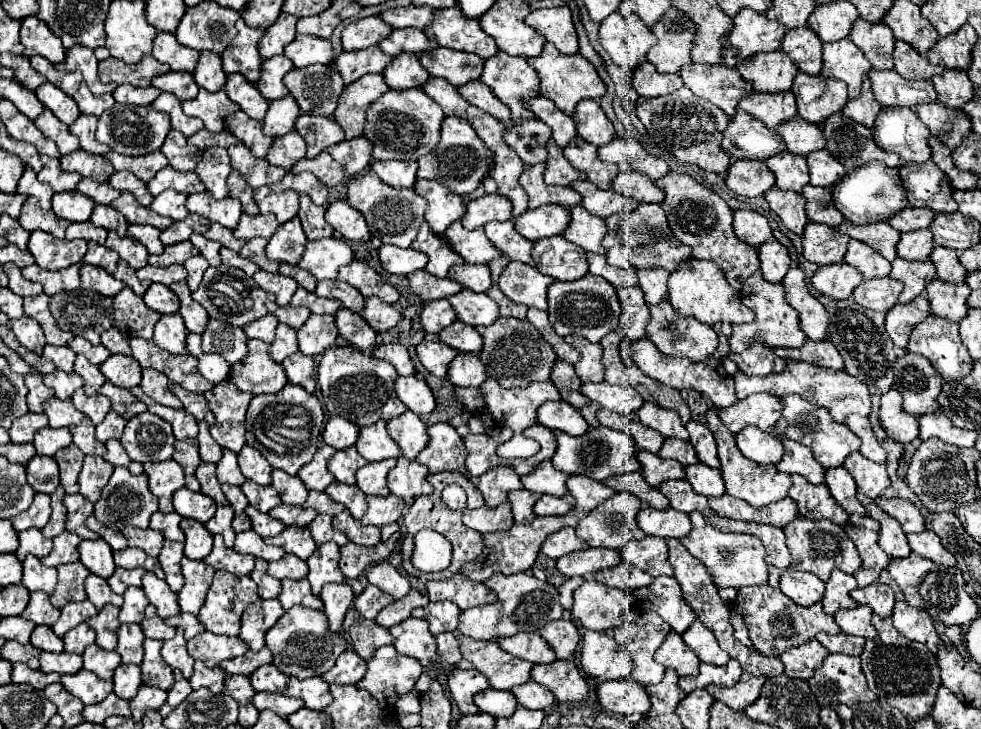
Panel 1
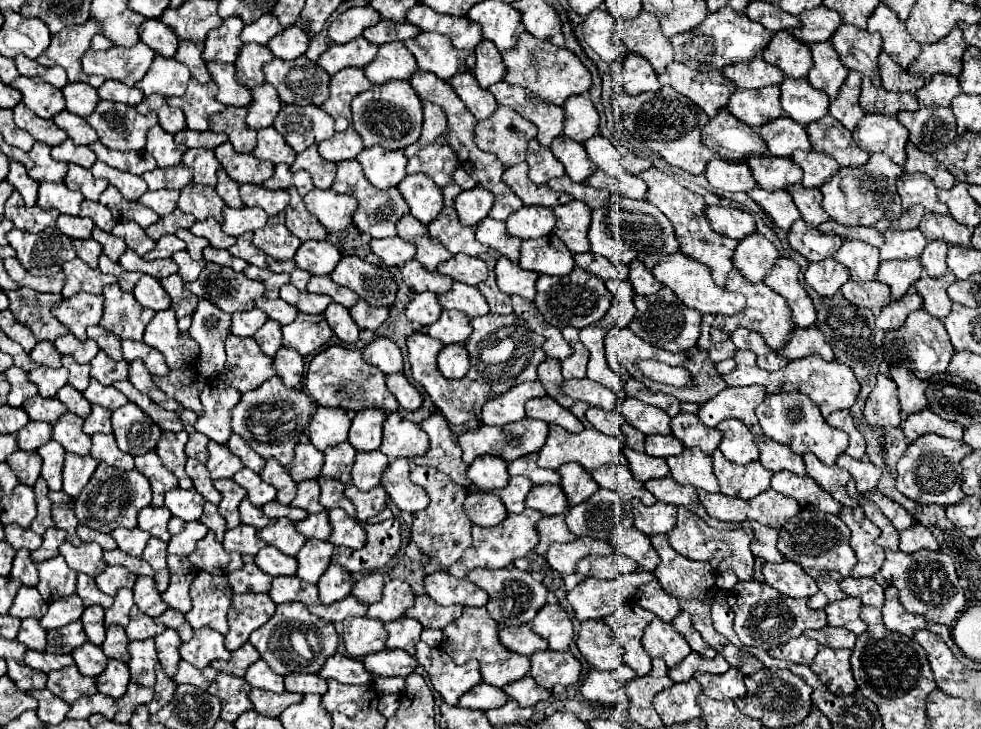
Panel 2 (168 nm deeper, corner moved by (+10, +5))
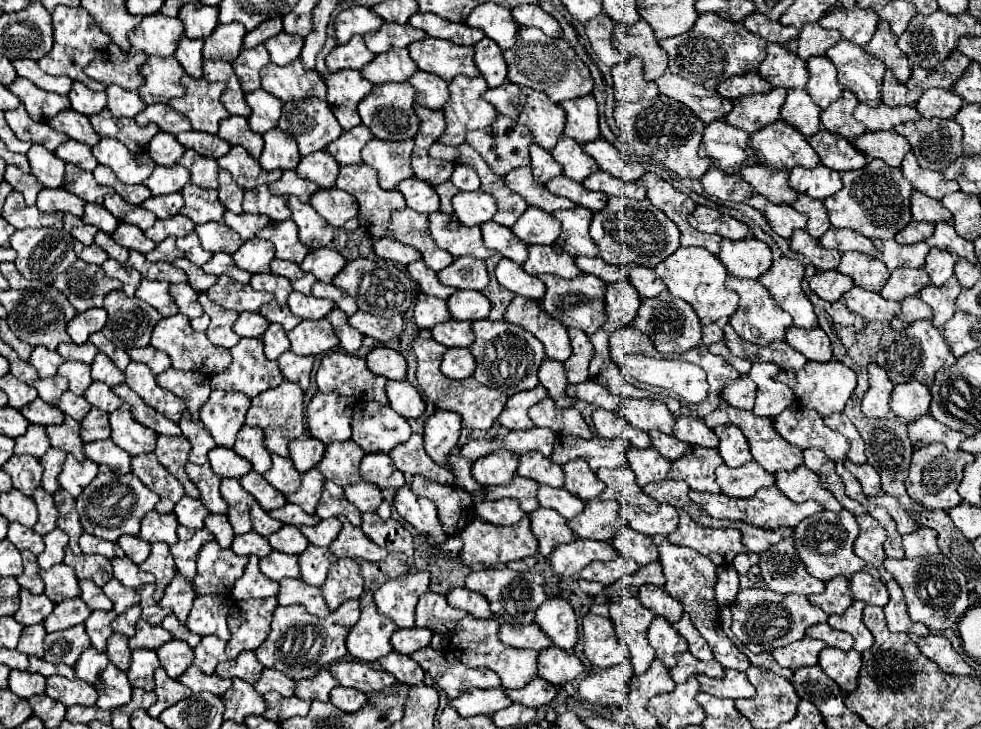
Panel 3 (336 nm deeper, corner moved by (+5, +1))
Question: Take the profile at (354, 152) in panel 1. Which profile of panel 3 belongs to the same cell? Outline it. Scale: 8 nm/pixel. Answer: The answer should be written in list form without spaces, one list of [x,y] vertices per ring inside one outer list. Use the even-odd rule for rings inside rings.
[[[358,125],[350,131],[344,131],[336,141],[332,141],[326,149],[328,153],[340,163],[340,165],[354,165],[354,163],[362,163],[362,147],[370,141],[370,137],[374,137],[370,133],[368,127]]]

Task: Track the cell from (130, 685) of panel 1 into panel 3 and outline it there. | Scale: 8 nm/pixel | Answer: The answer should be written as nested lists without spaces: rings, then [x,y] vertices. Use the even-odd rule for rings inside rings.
[[[108,663],[102,677],[96,683],[98,691],[98,707],[100,709],[114,709],[120,705],[126,705],[132,697],[132,687],[128,683],[128,677],[124,671]]]

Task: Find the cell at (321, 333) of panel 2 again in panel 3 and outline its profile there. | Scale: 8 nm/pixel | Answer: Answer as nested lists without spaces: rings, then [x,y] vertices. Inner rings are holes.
[[[328,319],[300,321],[292,331],[288,331],[292,351],[296,355],[318,355],[336,347],[340,341]]]

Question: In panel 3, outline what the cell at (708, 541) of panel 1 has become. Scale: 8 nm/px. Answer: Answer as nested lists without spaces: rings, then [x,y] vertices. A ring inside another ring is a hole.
[[[686,511],[680,513],[680,523],[674,533],[668,535],[668,541],[680,547],[690,547],[706,557],[710,557],[716,565],[732,565],[738,553],[748,553],[742,543],[742,533],[736,529],[706,529],[690,519]]]

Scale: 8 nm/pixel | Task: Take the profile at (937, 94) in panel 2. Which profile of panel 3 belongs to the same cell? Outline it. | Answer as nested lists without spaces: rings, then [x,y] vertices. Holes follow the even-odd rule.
[[[926,89],[922,97],[916,101],[916,109],[922,117],[940,117],[940,119],[952,119],[958,109],[962,107],[962,97],[954,93],[952,89]]]

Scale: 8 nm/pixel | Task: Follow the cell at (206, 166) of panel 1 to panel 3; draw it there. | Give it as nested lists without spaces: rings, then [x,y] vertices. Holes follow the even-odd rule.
[[[186,151],[180,159],[180,165],[184,165],[186,169],[192,171],[192,183],[198,187],[206,187],[206,189],[218,189],[218,163],[216,159],[206,159],[194,151]]]

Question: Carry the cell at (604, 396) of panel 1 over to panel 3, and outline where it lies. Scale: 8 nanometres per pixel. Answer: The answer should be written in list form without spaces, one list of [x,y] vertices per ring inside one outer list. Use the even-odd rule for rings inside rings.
[[[588,379],[588,381],[578,383],[578,385],[568,385],[566,393],[570,397],[582,399],[594,407],[608,409],[608,411],[618,411],[618,405],[620,405],[620,399],[614,393],[610,393],[606,387],[596,383],[594,379]]]

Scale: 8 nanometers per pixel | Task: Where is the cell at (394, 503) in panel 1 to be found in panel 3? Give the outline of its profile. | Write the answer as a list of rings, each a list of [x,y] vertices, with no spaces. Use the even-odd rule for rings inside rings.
[[[358,481],[356,485],[344,487],[346,499],[356,505],[362,513],[376,513],[376,509],[382,503],[382,491],[376,485],[366,485]]]

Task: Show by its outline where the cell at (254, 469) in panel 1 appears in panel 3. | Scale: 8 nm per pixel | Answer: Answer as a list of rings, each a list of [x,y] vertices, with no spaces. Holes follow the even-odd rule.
[[[242,427],[238,431],[238,437],[236,437],[236,445],[234,445],[234,451],[248,459],[252,463],[252,469],[258,471],[260,475],[264,475],[272,461],[270,461],[270,453],[266,451],[266,447],[262,445],[262,433],[258,433],[258,429],[250,429],[250,427]]]

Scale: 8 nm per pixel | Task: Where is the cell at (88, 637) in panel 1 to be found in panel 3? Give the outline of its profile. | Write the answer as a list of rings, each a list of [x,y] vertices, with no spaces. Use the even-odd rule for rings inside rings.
[[[74,625],[70,629],[64,631],[54,631],[48,633],[44,639],[44,659],[58,665],[58,663],[66,663],[66,665],[76,665],[78,657],[82,655],[82,651],[86,651],[90,647],[90,639],[86,635],[84,625]]]

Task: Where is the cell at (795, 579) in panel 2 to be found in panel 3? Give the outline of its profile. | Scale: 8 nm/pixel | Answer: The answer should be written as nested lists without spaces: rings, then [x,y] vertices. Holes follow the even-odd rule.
[[[792,529],[786,531],[786,537],[778,549],[770,549],[770,553],[760,555],[760,569],[766,581],[766,587],[776,593],[798,593],[798,595],[814,595],[824,591],[824,583],[806,573],[802,561],[794,553]]]

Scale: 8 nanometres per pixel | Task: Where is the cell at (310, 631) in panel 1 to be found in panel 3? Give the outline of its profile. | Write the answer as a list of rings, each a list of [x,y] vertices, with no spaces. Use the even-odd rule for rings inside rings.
[[[350,599],[346,601],[346,605],[340,605],[338,611],[332,611],[332,617],[320,619],[302,609],[302,605],[290,605],[290,607],[278,605],[272,619],[270,637],[256,649],[258,661],[264,667],[282,671],[292,681],[314,677],[320,669],[340,661],[348,653],[346,637],[360,619],[360,606],[360,599]]]

